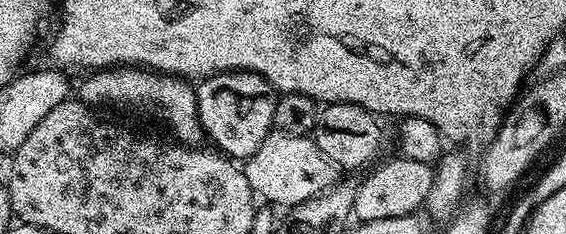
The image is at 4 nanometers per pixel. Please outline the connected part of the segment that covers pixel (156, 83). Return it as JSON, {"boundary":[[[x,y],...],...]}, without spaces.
{"boundary":[[[150,69],[138,71],[103,71],[91,75],[80,87],[78,96],[84,105],[144,105],[147,109],[156,109],[169,124],[175,125],[174,140],[179,143],[199,143],[205,134],[197,115],[195,89],[178,75],[164,75]]]}

